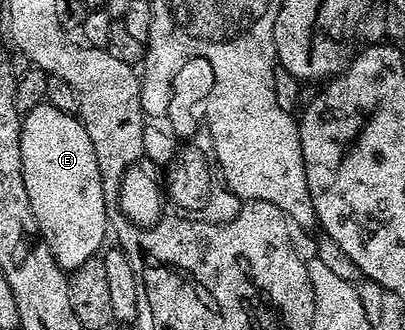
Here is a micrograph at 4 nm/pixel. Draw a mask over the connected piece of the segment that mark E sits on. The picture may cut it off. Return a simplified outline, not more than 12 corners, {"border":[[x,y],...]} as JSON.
{"border":[[45,103],[21,118],[32,215],[58,266],[107,244],[92,139]]}

